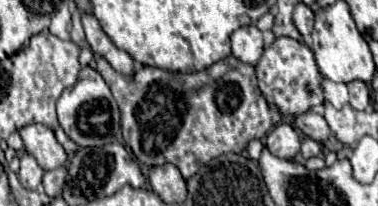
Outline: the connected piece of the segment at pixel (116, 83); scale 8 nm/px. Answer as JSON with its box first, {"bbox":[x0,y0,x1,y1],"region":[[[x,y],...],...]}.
{"bbox":[96,55,282,179],"region":[[[234,55],[196,73],[170,73],[160,67],[140,65],[134,75],[126,77],[114,71],[104,57],[96,57],[96,69],[102,73],[114,99],[118,101],[122,115],[122,137],[132,149],[134,157],[148,167],[172,163],[180,169],[184,179],[190,179],[206,161],[222,153],[246,151],[250,139],[264,139],[266,133],[270,133],[270,129],[282,121],[280,109],[270,105],[260,93],[254,67],[238,61]]]}

